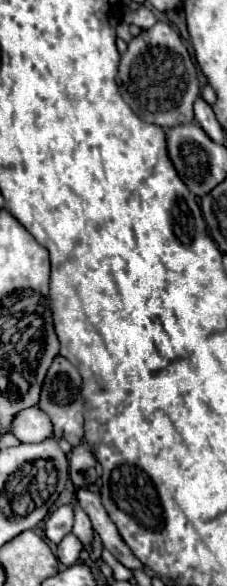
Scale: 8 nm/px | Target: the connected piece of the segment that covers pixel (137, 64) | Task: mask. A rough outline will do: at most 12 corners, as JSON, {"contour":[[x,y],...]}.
{"contour":[[157,22],[127,42],[123,100],[163,128],[193,122],[197,68]]}

